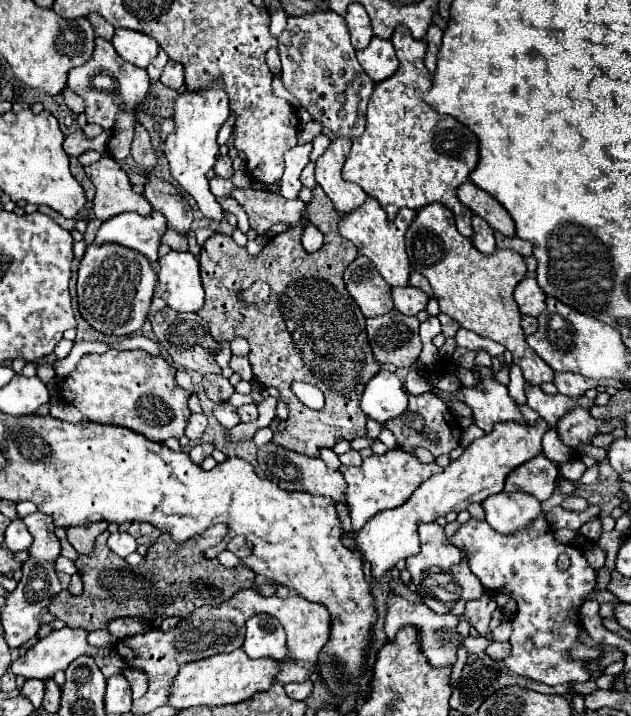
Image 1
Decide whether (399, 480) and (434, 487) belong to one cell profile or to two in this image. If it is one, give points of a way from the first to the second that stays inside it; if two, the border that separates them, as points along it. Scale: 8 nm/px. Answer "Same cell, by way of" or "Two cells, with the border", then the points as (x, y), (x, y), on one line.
Two cells, with the border (352, 532), (361, 530), (381, 510), (397, 508), (397, 506), (404, 504), (423, 482), (426, 482), (434, 475), (440, 474), (444, 469)

